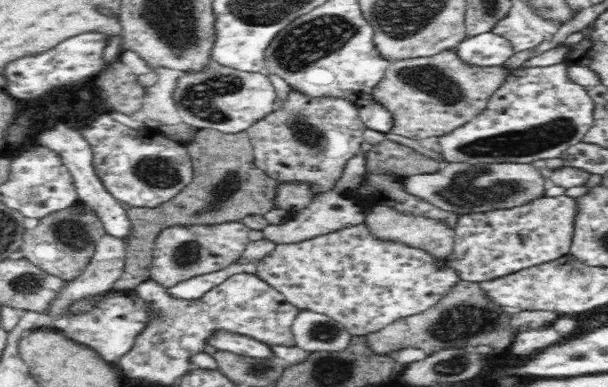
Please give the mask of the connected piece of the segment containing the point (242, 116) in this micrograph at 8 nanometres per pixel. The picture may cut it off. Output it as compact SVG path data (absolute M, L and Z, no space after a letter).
M216 61L200 67L180 70L172 91L172 103L180 122L194 129L215 129L224 133L247 130L268 115L278 99L271 81L264 72L244 72Z

